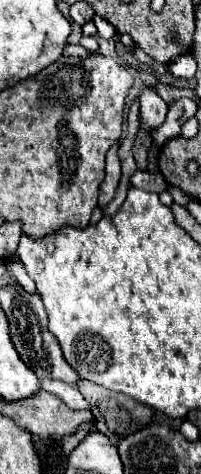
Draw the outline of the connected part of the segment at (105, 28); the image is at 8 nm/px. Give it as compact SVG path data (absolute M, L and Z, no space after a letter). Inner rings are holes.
M95 16L93 18L93 22L95 22L95 26L97 26L97 34L101 36L101 38L105 38L105 40L111 40L113 36L115 36L115 28L105 20L105 18L101 18L101 16Z

